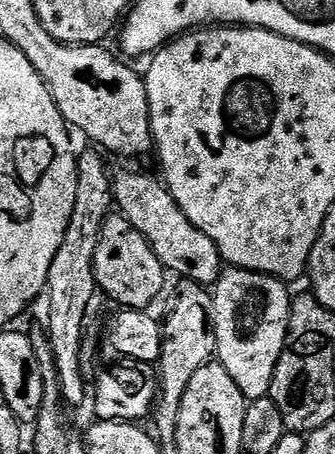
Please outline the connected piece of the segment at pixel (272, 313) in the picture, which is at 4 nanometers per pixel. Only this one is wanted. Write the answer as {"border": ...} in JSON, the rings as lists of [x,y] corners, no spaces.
{"border":[[[237,268],[223,269],[222,277],[214,283],[214,331],[217,334],[217,361],[236,380],[236,388],[247,398],[269,395],[276,364],[286,347],[290,331],[292,293],[285,281],[271,274]]]}

